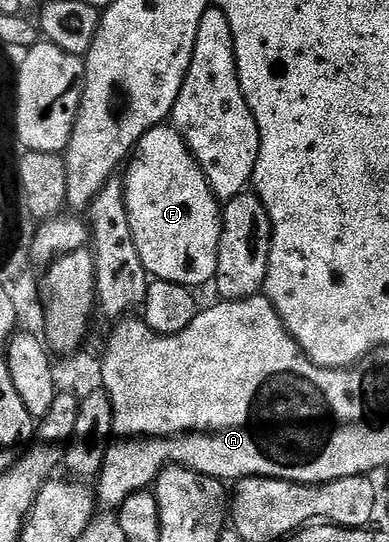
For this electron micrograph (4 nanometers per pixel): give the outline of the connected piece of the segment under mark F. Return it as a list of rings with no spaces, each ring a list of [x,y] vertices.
[[[171,125],[152,127],[132,148],[127,167],[128,172],[122,175],[122,182],[126,213],[130,217],[130,233],[134,245],[138,245],[138,257],[142,257],[142,265],[148,270],[149,276],[193,289],[199,289],[203,283],[211,284],[218,269],[222,203],[210,189],[184,138]]]

